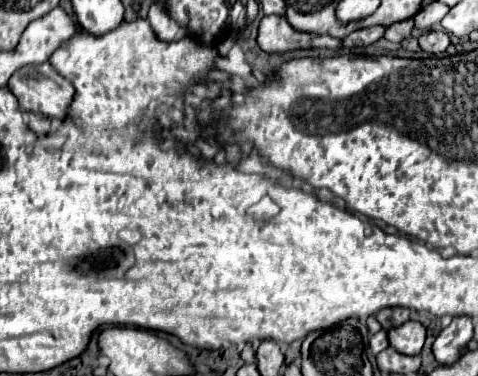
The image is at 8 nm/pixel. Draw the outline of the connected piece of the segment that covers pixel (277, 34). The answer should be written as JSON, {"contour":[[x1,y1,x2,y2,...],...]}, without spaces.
{"contour":[[265,16,259,26,257,42,267,54,287,54,301,50,301,32,293,30,283,16]]}

